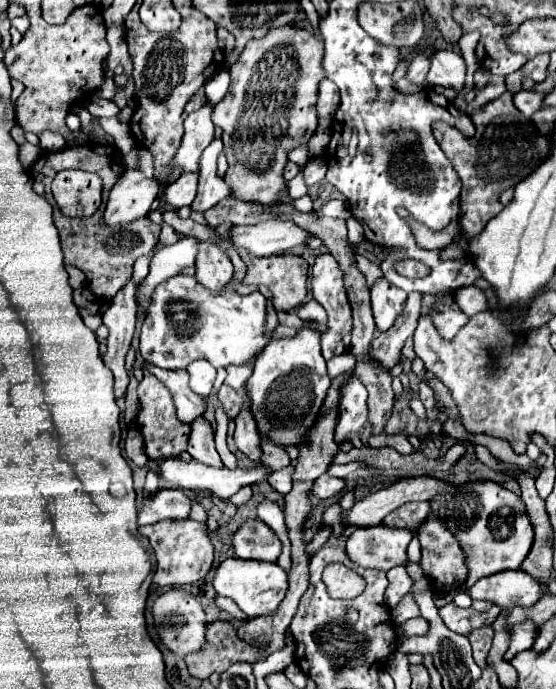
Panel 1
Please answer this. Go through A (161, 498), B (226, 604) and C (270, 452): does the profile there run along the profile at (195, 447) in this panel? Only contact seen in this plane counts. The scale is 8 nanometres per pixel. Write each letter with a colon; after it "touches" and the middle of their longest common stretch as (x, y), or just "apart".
A: apart
B: apart
C: apart

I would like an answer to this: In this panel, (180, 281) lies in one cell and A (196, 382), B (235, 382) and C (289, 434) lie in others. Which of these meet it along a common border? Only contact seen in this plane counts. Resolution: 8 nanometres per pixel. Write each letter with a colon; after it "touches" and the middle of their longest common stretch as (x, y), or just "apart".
A: touches (203, 359)
B: touches (239, 364)
C: touches (263, 348)

